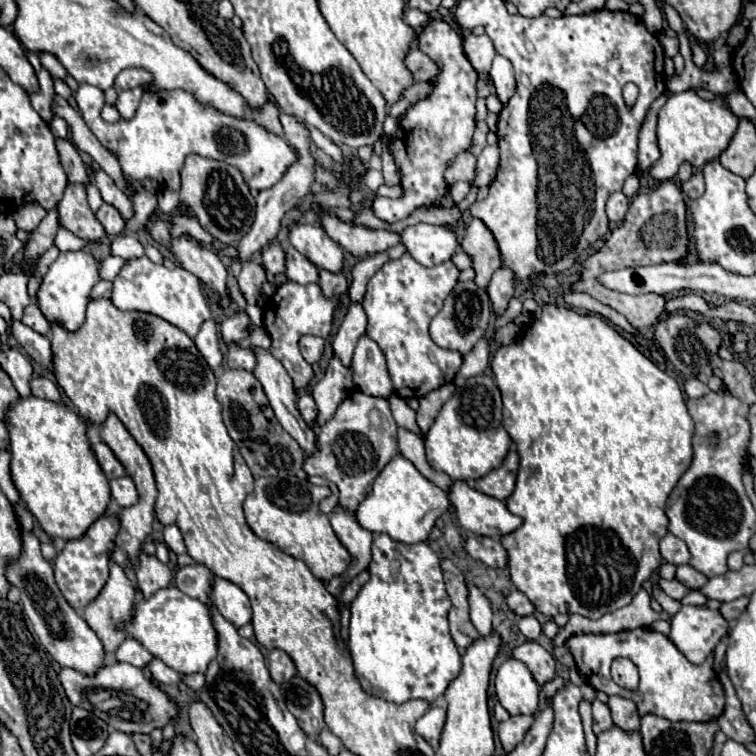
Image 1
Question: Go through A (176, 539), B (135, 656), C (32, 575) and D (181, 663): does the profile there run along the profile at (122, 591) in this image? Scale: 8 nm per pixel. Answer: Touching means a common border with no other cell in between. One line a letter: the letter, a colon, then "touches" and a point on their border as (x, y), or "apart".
A: apart
B: touches (119, 645)
C: touches (95, 634)
D: touches (127, 619)

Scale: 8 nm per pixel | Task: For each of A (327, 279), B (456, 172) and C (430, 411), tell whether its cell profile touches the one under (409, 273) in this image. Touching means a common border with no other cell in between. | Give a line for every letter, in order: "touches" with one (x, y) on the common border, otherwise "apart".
A: apart
B: apart
C: touches (434, 390)

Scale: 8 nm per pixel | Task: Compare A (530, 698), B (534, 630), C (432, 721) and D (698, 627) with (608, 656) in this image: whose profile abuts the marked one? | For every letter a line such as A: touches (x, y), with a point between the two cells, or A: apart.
A: apart
B: apart
C: apart
D: touches (684, 654)

